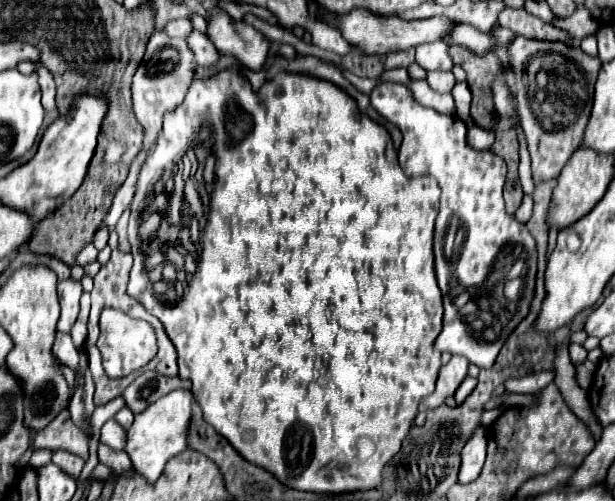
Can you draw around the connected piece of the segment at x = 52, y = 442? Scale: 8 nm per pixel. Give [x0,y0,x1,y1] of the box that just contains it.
[32,413,88,459]

